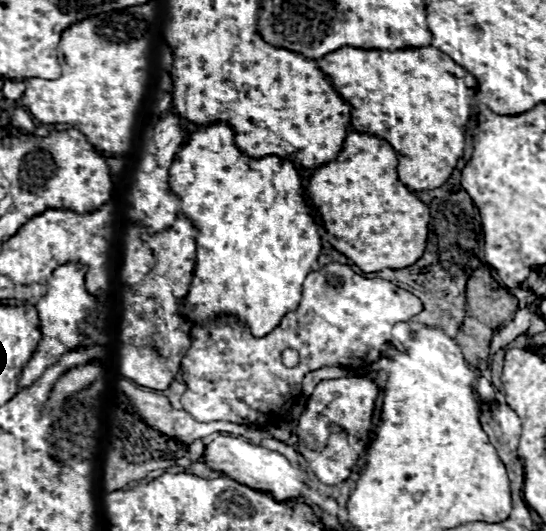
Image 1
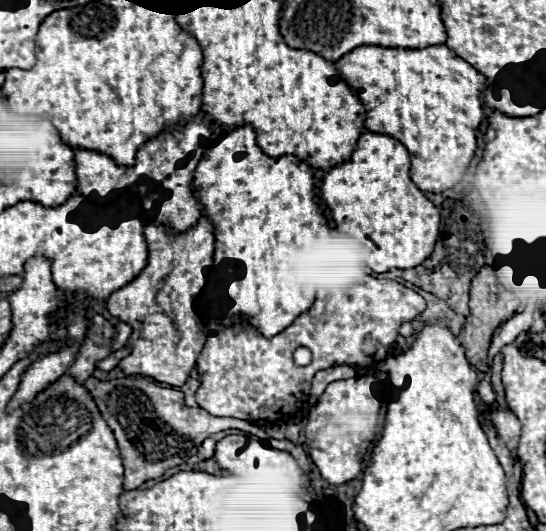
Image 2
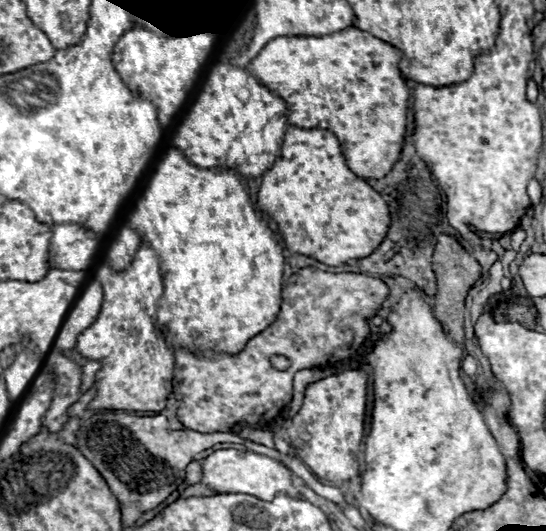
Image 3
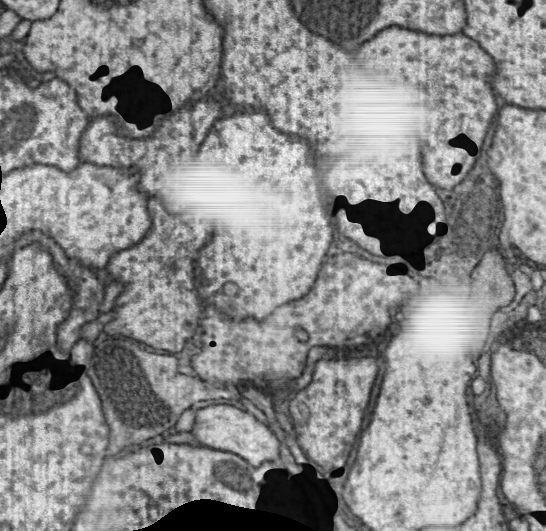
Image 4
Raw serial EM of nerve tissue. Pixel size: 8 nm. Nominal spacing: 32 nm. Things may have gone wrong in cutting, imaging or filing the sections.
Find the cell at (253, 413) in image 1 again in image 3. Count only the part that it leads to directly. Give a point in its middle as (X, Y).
(325, 320)

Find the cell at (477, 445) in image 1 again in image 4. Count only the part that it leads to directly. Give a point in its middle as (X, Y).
(417, 468)

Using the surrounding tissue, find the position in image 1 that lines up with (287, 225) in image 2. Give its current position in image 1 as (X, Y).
(271, 226)

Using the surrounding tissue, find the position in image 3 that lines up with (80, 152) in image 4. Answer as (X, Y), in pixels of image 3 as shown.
(47, 264)

